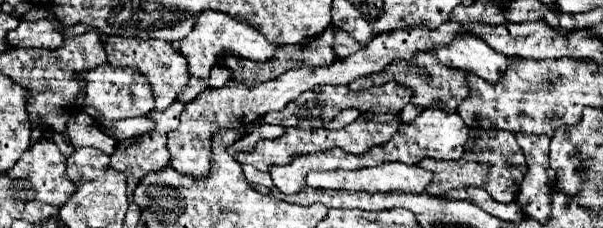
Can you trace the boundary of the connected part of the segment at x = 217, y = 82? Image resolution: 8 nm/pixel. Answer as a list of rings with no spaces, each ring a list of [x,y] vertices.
[[[213,67],[211,69],[211,77],[209,77],[209,85],[213,89],[219,89],[219,87],[225,87],[231,79],[231,73],[227,73],[225,67]]]

